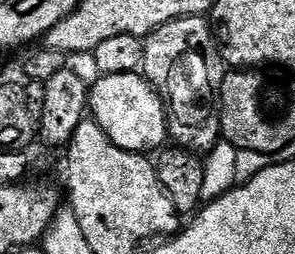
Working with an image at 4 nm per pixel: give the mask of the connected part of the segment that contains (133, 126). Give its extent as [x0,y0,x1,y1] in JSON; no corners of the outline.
[88,72,167,154]

